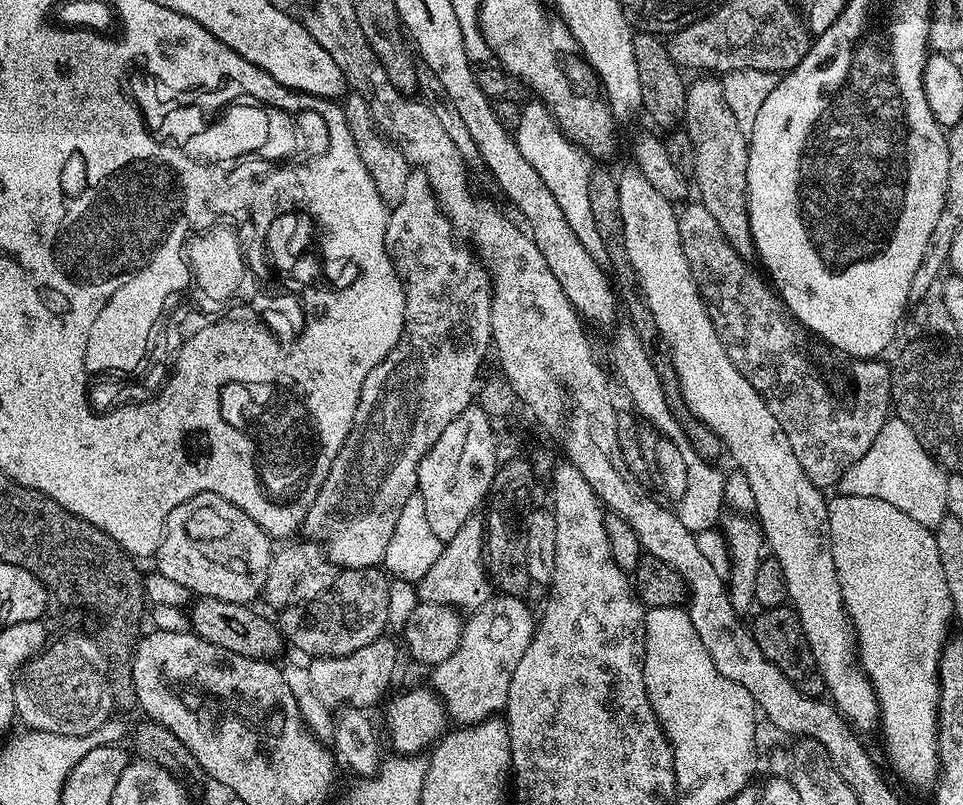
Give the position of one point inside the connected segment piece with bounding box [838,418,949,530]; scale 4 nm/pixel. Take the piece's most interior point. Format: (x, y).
(898, 469)

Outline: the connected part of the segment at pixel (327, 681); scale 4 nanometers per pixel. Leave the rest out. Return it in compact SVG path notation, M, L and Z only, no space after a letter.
M387 635L379 636L370 646L362 646L362 650L354 650L354 654L345 656L318 656L307 661L306 667L310 670L310 682L314 682L314 690L318 698L328 705L329 709L336 710L341 706L349 708L371 709L371 704L376 704L380 699L385 699L384 691L388 688L388 683L392 680L392 675L396 672L396 644L388 640Z

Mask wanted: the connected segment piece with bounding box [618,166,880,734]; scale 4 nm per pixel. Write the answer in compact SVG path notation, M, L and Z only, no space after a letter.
M635 167L621 171L618 179L626 254L639 291L650 306L650 314L654 314L663 347L672 358L686 406L718 434L725 453L732 455L732 464L746 476L753 491L755 519L767 547L772 547L771 555L782 566L788 600L800 619L806 642L810 642L831 703L857 733L875 733L880 723L880 703L858 663L856 632L844 608L842 586L838 586L834 566L825 493L802 470L802 462L794 455L786 430L770 414L770 406L766 406L738 366L730 362L730 354L726 354L726 346L722 346L722 338L718 338L718 330L714 330L708 307L696 287L690 262L686 262L673 201L658 194Z

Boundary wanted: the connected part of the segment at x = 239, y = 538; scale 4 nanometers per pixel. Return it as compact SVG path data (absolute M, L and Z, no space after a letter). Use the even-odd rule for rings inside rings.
M203 492L202 494L194 494L194 498L190 498L186 502L182 502L182 506L174 506L174 510L170 510L170 514L164 523L164 533L160 539L160 549L154 557L155 571L161 572L166 578L174 578L174 582L178 582L178 586L184 588L185 593L192 594L196 592L197 597L209 596L210 598L218 598L222 602L234 602L235 604L251 605L252 599L259 597L264 591L264 583L266 582L266 574L268 567L274 555L273 537L268 536L262 530L262 526L258 526L258 522L254 522L254 518L250 514L246 514L243 508L236 505L235 502L222 498L213 492Z

